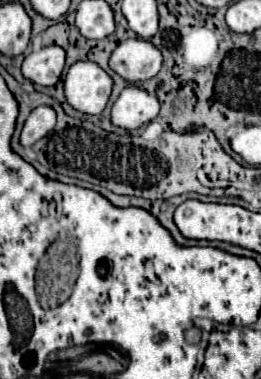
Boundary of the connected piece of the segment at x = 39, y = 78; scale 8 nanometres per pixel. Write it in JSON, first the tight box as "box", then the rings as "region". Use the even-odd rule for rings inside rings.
{"box":[21,46,65,86],"region":[[[47,46],[25,56],[21,72],[39,86],[55,86],[65,66],[65,52],[59,46]]]}

